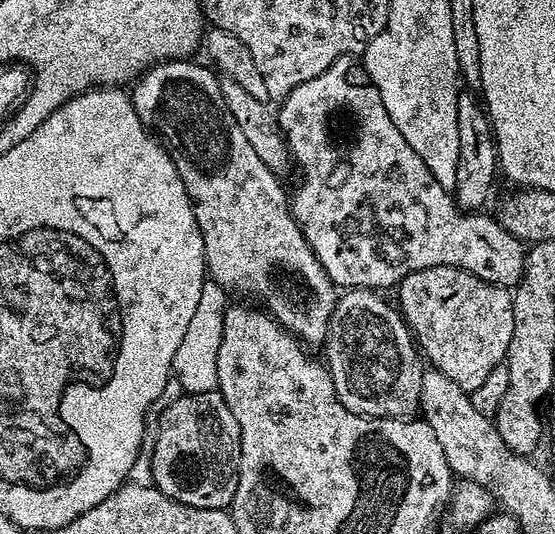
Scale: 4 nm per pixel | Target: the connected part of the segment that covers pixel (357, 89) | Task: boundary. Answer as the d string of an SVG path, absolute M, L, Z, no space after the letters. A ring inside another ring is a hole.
M356 56L340 57L323 75L315 75L315 79L307 79L307 83L299 83L291 95L287 95L284 101L280 102L276 110L277 124L281 127L281 133L285 142L289 144L289 151L292 160L301 168L301 182L297 190L291 193L291 208L295 223L303 231L311 251L315 251L315 259L327 271L327 275L333 280L334 285L345 289L372 289L374 291L392 290L401 284L401 280L415 271L423 271L427 267L455 267L475 275L492 285L504 285L506 287L516 286L517 281L523 275L525 266L526 246L514 233L508 233L496 216L488 217L485 211L466 211L458 207L456 200L448 189L439 187L439 179L427 171L427 163L411 151L411 143L399 135L399 127L391 123L391 115L387 115L387 107L383 107L383 99L379 99L379 91L369 82L369 76L364 64Z

